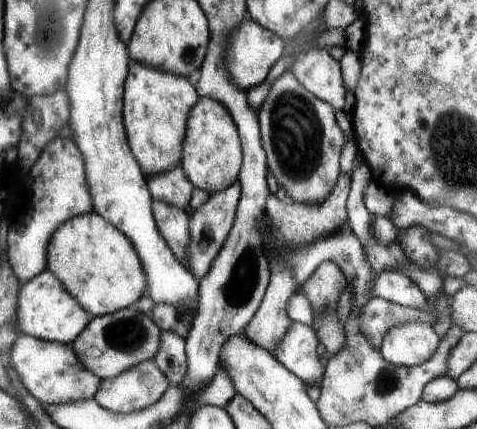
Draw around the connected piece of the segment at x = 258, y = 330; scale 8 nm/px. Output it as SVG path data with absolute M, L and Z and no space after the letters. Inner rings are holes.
M274 261L264 301L243 331L252 343L266 349L268 353L278 347L278 343L294 323L286 313L286 303L294 291L296 285L292 281L290 269L284 267L280 261Z

